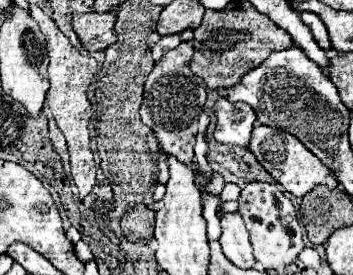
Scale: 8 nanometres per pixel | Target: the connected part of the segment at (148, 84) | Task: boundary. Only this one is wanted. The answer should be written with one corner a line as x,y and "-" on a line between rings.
183,41
179,47
167,51
145,81
141,121
151,127
165,153
173,153
183,163
193,163
193,145
197,133
197,119
205,105
205,87
201,79
189,69
193,57
191,41

